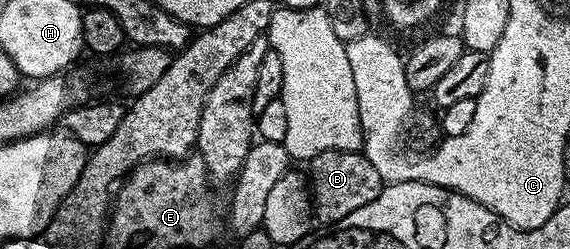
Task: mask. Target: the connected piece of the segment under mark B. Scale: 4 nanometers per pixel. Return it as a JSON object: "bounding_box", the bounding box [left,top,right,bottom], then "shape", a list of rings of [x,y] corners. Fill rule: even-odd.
{"bounding_box":[308,149,384,225],"shape":[[[341,149],[324,151],[308,163],[309,190],[313,200],[313,214],[320,224],[334,225],[358,207],[365,206],[382,191],[384,182],[374,165],[363,155],[363,152],[346,152]]]}

